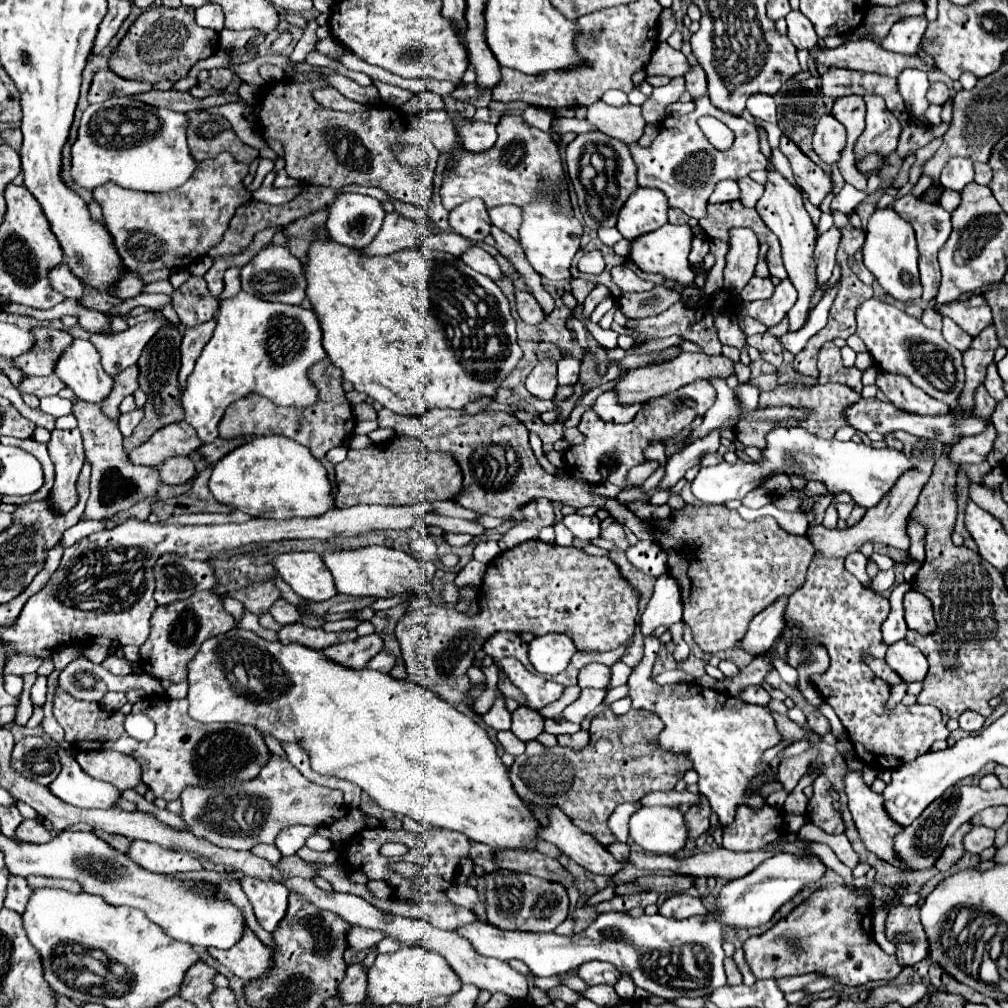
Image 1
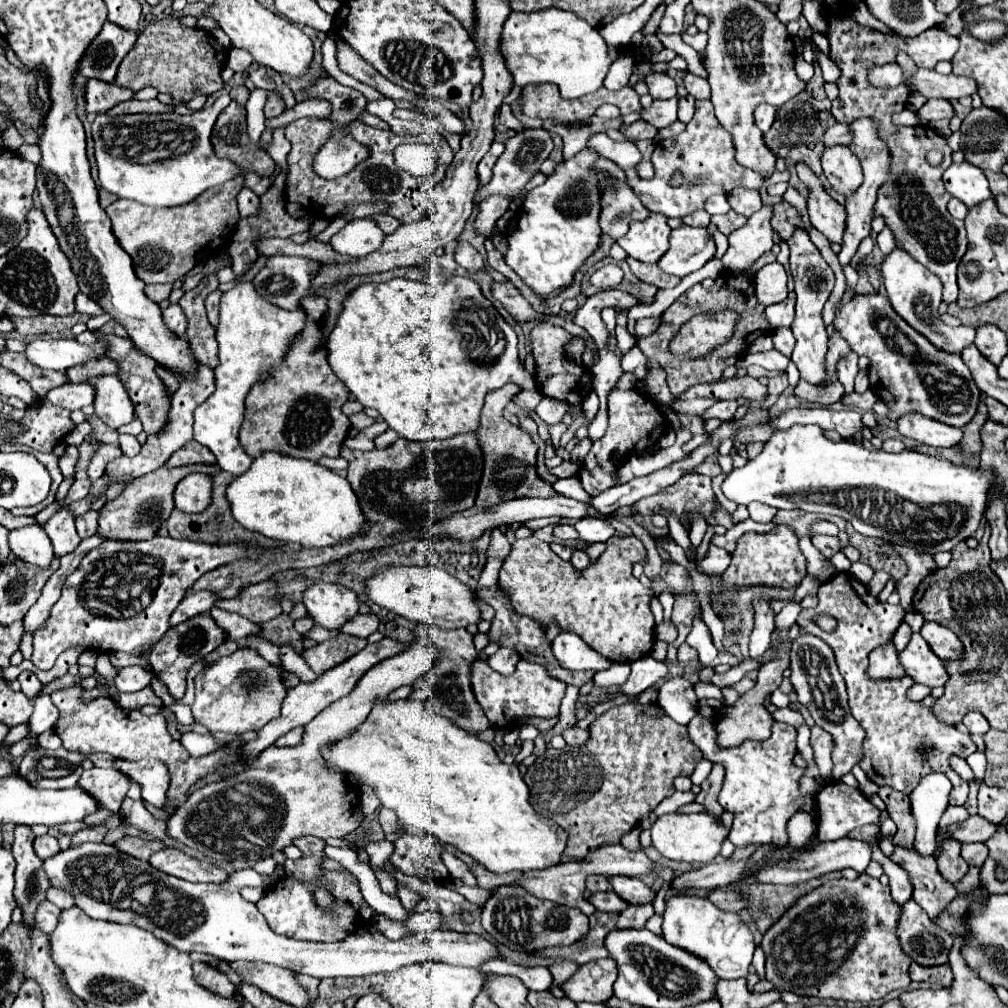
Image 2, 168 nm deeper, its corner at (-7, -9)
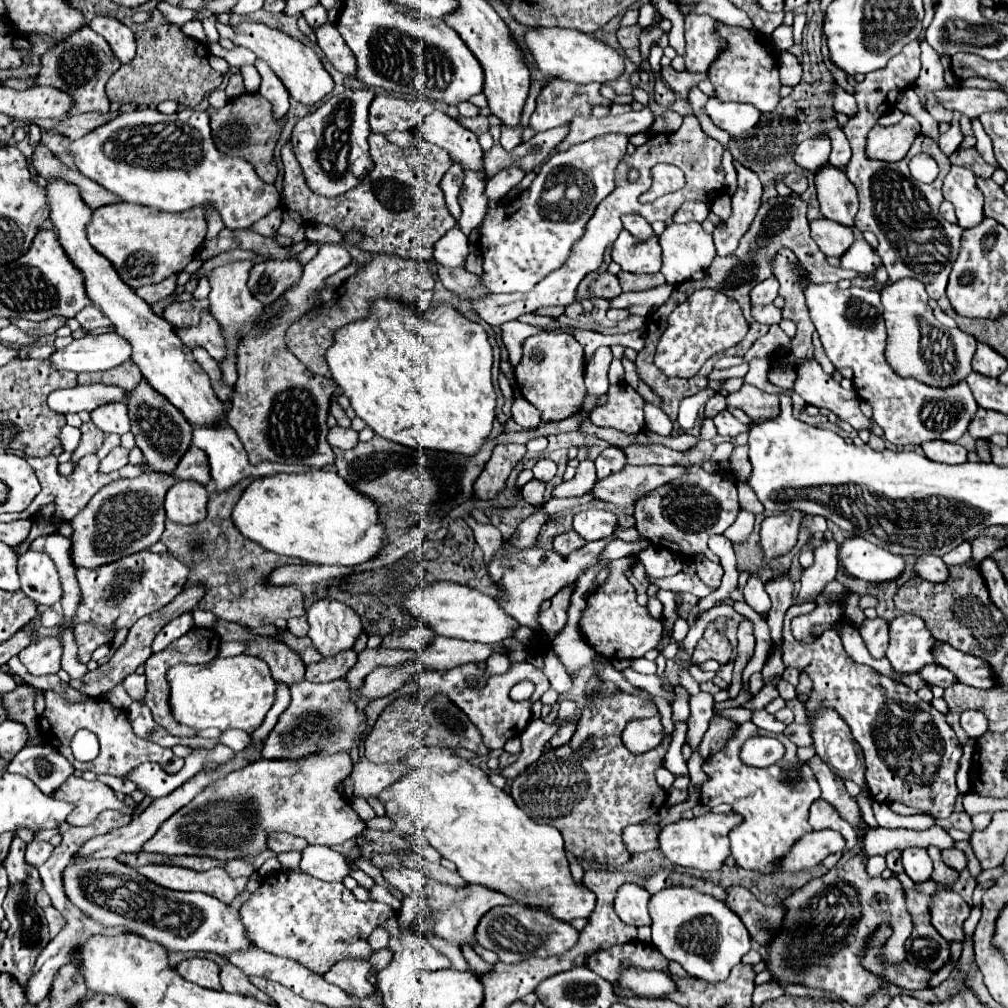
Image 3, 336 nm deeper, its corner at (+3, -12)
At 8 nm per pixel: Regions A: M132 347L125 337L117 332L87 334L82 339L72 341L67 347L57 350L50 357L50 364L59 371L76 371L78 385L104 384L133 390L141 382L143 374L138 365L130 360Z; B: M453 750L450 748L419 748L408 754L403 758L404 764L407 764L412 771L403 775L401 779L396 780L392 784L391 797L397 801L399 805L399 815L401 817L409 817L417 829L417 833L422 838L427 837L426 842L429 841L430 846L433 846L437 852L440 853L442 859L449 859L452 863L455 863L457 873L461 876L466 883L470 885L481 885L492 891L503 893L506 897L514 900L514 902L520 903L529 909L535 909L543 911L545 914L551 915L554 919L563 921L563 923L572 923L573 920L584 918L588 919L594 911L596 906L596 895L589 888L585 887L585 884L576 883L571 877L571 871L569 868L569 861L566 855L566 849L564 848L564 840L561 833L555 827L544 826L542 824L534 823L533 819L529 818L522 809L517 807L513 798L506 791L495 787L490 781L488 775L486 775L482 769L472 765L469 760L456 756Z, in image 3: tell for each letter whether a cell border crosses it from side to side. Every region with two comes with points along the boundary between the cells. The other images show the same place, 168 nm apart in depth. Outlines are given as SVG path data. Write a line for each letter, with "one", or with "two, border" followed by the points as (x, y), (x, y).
A: two, border (129, 360), (125, 360), (112, 368), (99, 371), (84, 371), (78, 374)
B: one

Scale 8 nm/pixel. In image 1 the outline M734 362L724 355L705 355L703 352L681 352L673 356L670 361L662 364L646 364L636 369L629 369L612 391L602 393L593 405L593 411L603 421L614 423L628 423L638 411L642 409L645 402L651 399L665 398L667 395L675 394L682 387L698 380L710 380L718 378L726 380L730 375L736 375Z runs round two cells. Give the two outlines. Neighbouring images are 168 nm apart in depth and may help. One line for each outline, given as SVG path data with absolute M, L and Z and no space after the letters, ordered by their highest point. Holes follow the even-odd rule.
M681 352L673 356L670 361L662 364L646 364L636 369L629 369L615 386L618 398L623 405L637 402L650 402L651 399L665 398L675 394L682 387L698 380L710 380L718 378L726 380L730 375L736 375L734 362L724 355L705 355L703 352Z
M614 389L602 393L602 395L596 399L592 409L603 419L603 421L628 423L637 415L643 405L645 405L645 402L623 405L623 403L619 401L618 392Z

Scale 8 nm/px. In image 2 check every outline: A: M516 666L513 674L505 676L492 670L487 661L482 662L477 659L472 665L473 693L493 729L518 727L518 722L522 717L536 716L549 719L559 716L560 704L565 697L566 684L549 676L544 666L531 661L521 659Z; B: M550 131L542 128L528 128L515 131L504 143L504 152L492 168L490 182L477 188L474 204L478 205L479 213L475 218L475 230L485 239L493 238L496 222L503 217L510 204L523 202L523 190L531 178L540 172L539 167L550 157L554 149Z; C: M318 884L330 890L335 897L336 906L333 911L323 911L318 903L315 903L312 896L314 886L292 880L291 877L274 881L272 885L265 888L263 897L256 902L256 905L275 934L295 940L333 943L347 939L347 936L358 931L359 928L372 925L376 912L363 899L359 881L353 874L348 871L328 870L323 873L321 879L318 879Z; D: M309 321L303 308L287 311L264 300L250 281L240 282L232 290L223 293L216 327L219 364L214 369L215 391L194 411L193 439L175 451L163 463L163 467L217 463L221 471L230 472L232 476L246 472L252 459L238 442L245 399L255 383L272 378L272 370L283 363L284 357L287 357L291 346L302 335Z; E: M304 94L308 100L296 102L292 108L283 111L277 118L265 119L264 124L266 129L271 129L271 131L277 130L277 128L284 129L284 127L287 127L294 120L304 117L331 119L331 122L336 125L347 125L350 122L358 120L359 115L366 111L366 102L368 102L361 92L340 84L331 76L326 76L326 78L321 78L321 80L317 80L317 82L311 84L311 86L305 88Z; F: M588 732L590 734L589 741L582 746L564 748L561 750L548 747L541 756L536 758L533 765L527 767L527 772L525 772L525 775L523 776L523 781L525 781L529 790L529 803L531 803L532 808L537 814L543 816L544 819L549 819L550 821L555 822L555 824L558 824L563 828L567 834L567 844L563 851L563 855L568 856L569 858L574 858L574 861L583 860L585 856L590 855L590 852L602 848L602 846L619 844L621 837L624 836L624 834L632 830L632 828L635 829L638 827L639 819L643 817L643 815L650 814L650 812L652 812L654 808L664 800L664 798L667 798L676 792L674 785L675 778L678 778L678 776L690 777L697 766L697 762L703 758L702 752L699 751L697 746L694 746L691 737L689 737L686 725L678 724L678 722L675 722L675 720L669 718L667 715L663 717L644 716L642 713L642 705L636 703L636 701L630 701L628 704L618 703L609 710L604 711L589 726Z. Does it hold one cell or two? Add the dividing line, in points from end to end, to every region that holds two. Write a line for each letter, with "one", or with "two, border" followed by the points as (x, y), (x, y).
A: one
B: two, border (510, 203), (504, 196), (493, 194), (485, 197), (478, 205)
C: one
D: two, border (193, 439), (204, 445), (212, 453), (216, 462)
E: two, border (308, 99), (326, 99), (331, 104), (329, 118)
F: one

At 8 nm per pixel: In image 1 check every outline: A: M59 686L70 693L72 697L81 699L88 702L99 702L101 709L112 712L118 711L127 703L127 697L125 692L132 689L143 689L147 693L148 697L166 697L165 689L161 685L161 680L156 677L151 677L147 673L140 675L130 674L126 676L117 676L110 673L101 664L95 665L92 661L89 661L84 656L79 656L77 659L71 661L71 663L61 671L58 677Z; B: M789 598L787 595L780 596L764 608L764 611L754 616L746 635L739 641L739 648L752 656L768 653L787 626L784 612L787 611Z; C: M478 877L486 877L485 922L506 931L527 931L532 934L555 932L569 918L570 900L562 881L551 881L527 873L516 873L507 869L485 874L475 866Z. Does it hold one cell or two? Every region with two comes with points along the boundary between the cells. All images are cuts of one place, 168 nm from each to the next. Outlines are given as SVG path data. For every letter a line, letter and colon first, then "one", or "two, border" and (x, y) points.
A: two, border (124, 692), (109, 691), (99, 702)
B: one
C: one

